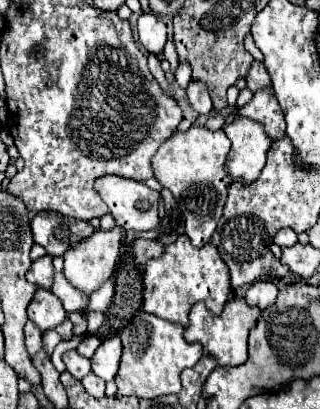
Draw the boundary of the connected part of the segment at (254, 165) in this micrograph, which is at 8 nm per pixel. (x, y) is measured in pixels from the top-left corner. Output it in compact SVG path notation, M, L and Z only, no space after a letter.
M236 116L228 126L224 126L224 132L232 142L232 150L226 160L232 180L242 178L246 184L254 182L266 164L266 152L270 150L272 140L266 136L262 124L242 120L242 116Z

